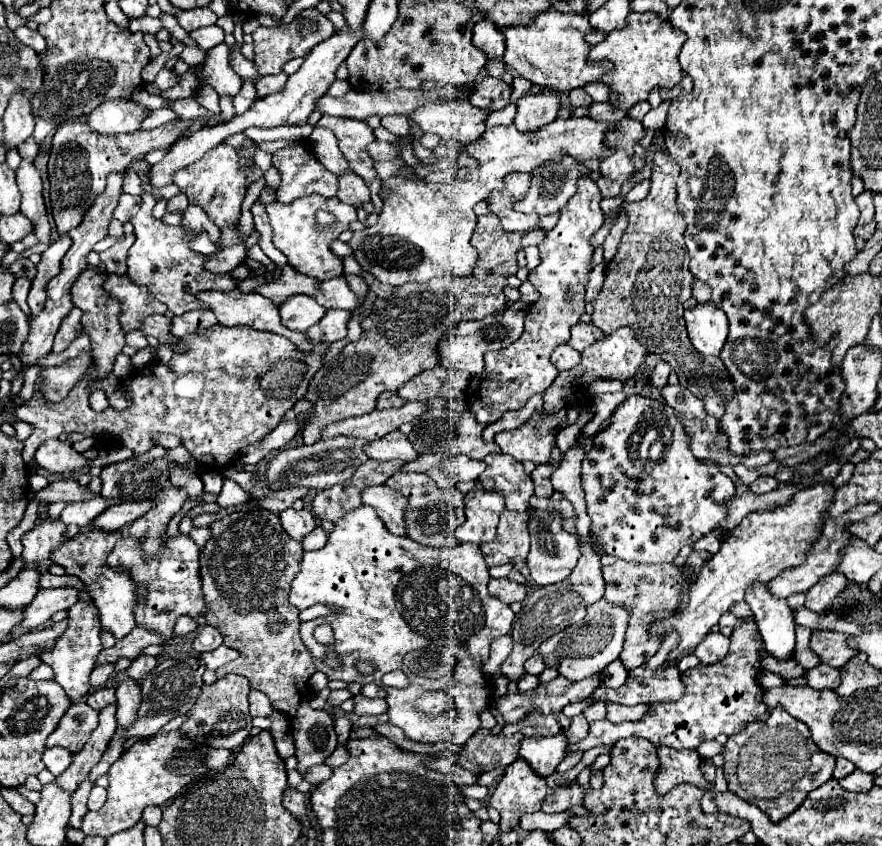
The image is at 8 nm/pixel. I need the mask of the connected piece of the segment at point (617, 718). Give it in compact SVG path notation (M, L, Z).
M607 703L607 719L611 723L623 723L623 721L637 721L647 713L647 705L619 705L619 703Z

